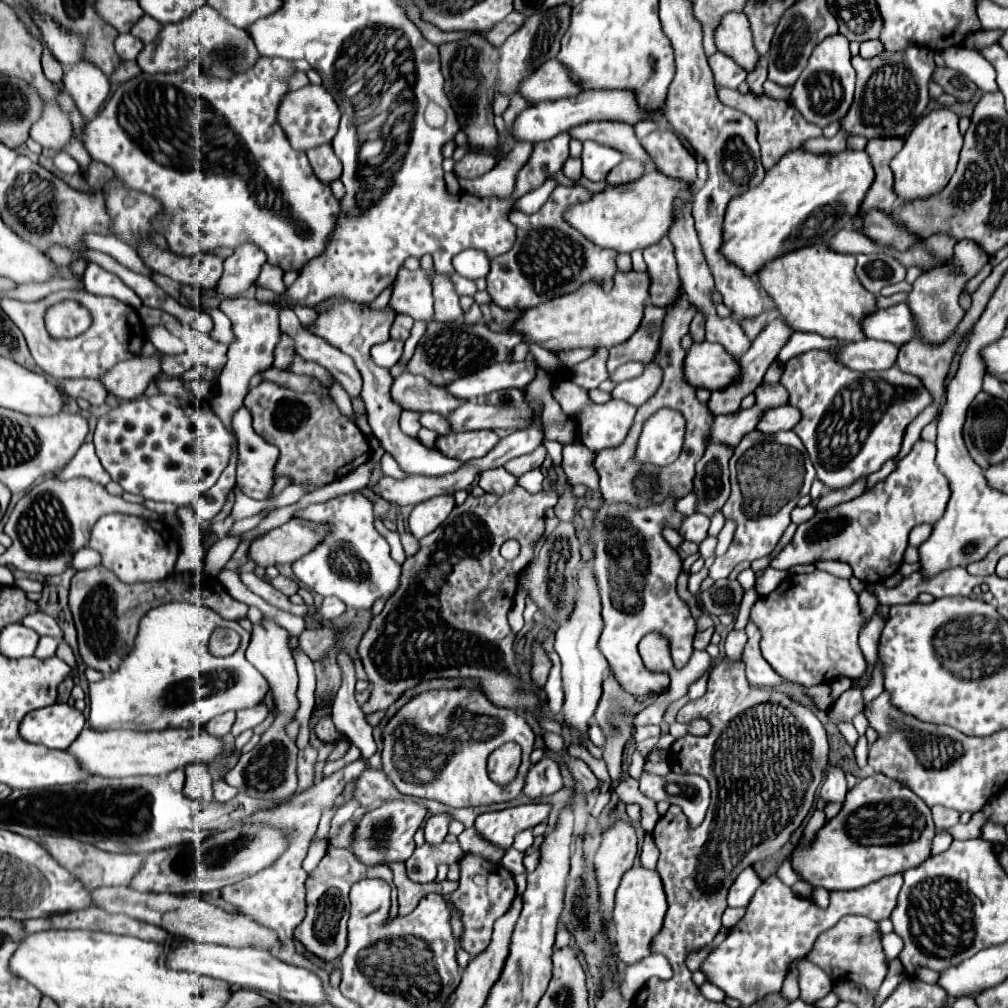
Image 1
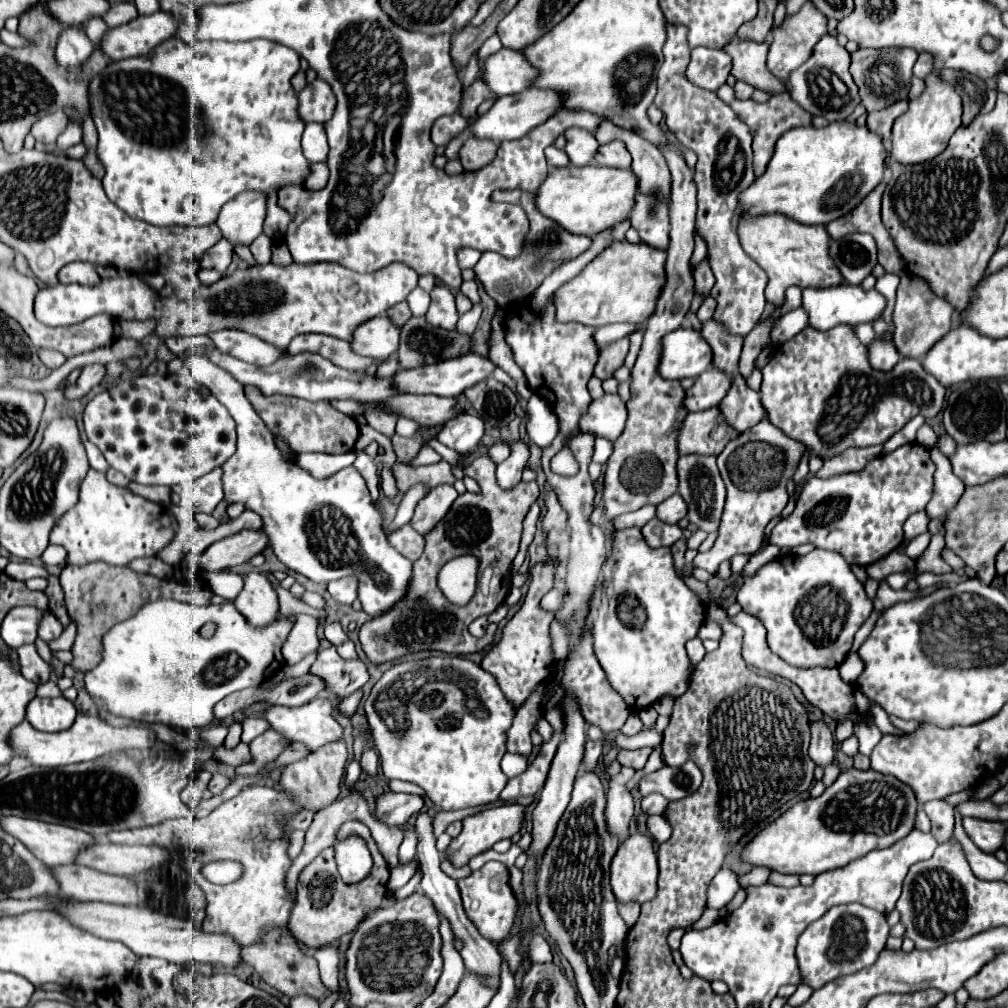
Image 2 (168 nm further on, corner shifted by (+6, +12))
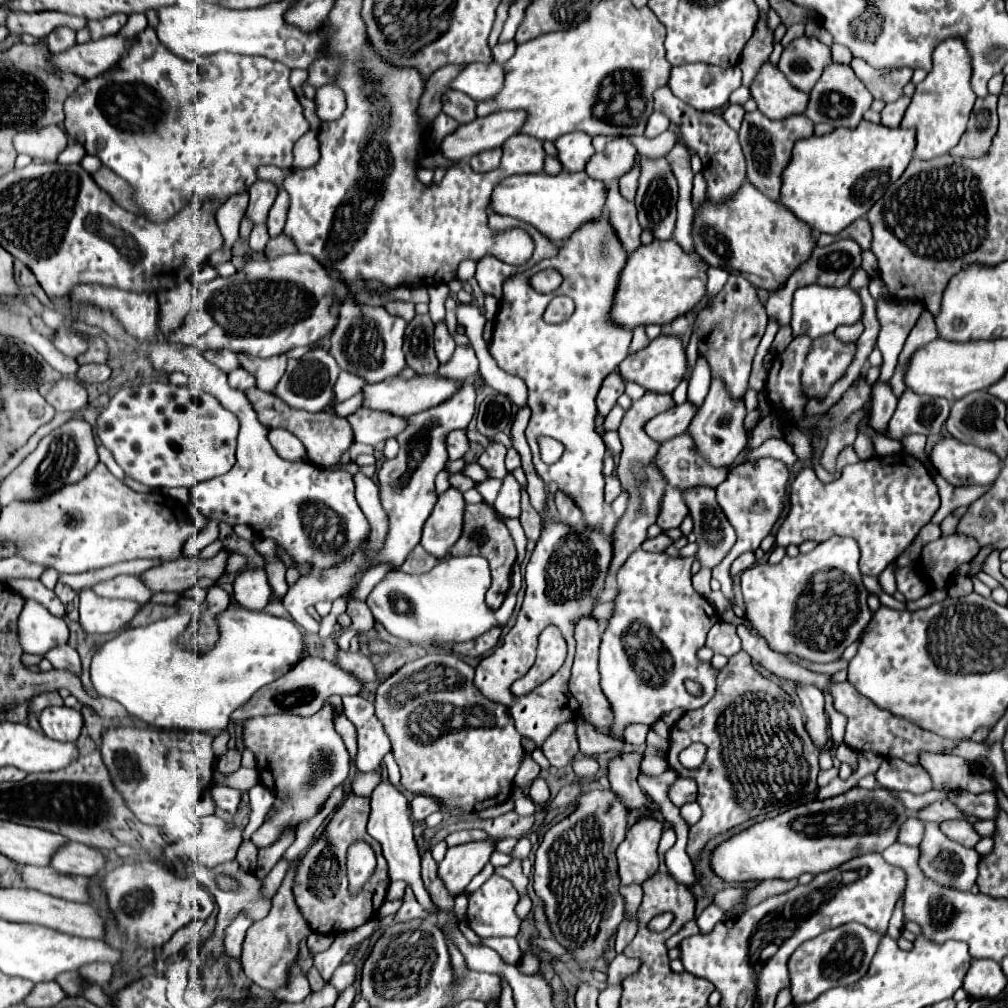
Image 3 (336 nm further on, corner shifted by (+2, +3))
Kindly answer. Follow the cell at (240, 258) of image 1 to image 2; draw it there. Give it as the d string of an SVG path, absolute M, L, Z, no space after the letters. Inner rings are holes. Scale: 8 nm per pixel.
M240 192L222 206L216 224L232 244L250 246L252 240L262 234L264 218L266 196L262 192Z

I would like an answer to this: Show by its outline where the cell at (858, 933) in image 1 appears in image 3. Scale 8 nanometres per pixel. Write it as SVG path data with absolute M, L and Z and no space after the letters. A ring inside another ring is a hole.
M848 923L840 925L836 929L830 929L804 945L800 945L794 955L790 957L790 991L794 997L794 1003L808 1003L814 1001L818 995L822 995L828 989L834 987L846 987L854 985L868 973L870 961L882 941L884 933L876 933L874 929L868 929L860 923Z

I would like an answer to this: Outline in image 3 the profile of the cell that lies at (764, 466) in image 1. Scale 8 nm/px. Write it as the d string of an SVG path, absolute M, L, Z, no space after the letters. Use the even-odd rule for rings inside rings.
M762 457L756 461L744 461L736 467L732 467L728 471L726 481L722 481L716 487L718 493L718 503L724 509L730 525L734 527L738 539L734 543L734 547L730 549L730 553L724 557L724 561L720 561L720 565L716 565L716 569L712 569L712 577L720 581L722 585L722 593L730 599L732 597L732 579L730 579L730 565L732 561L746 553L746 551L756 551L760 547L760 541L772 531L772 527L776 525L776 521L780 519L782 511L784 511L784 497L786 497L786 487L788 487L788 467L780 461L780 459L772 459L772 457Z

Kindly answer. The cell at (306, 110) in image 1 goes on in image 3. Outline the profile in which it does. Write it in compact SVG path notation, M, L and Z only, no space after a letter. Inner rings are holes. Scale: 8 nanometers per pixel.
M334 85L320 87L316 91L314 103L316 103L316 115L320 117L320 121L334 121L346 109L344 93L338 87L334 87Z

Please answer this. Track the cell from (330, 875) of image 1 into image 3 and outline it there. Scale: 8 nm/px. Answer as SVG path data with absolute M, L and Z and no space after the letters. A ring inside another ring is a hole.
M350 795L342 803L340 811L326 825L324 837L316 845L312 845L312 849L308 849L308 853L304 855L304 859L300 863L300 869L298 869L296 881L294 881L294 897L296 897L296 905L298 905L300 913L304 915L306 923L316 933L332 935L332 933L340 933L340 931L358 929L360 925L370 921L376 915L376 911L382 907L382 903L386 901L386 891L390 885L388 865L382 857L380 845L376 845L376 839L372 839L366 831L368 813L370 813L370 799ZM358 839L364 839L372 847L376 847L378 865L376 865L376 873L368 881L368 895L350 897L348 879L346 879L346 849L352 841L358 841Z

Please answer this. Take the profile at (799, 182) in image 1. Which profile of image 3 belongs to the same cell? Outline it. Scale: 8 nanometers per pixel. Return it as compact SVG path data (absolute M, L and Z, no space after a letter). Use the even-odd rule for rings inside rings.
M862 121L852 129L834 129L822 137L806 137L796 141L792 157L784 169L778 205L792 211L820 233L836 235L856 219L866 217L868 209L886 193L912 161L916 145L914 129L884 129Z

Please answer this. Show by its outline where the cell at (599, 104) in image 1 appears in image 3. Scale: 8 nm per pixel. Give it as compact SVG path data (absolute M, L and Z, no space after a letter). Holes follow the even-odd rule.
M500 111L478 117L466 125L460 125L452 135L448 135L442 141L440 151L450 161L470 159L474 153L502 147L508 137L520 133L520 125L524 125L524 113L520 111Z

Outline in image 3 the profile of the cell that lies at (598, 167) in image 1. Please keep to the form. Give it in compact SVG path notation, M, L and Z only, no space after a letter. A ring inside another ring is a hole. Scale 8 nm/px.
M566 133L556 139L558 159L562 161L566 171L584 171L584 165L594 155L592 137L586 133Z

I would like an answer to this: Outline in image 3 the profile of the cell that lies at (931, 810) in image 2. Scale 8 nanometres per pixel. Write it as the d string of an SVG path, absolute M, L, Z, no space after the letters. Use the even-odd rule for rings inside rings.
M926 823L920 849L924 853L920 857L920 867L928 877L956 889L970 889L976 883L980 855L944 837L938 823Z

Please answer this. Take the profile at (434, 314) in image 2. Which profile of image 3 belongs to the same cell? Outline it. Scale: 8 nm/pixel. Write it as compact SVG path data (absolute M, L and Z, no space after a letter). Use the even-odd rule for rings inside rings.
M446 321L436 323L436 327L434 327L434 343L436 343L436 355L438 355L440 363L446 363L452 357L454 347L456 347L456 343L454 343L448 327L446 327Z

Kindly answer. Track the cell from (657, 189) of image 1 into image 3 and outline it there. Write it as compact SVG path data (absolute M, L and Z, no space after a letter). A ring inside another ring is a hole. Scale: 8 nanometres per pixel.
M562 171L558 175L548 175L548 173L512 175L494 189L490 211L522 219L534 225L548 239L562 243L576 229L580 229L580 225L606 217L606 209L604 209L606 193L608 193L608 185L604 181L596 181L588 177L588 173L584 171L580 173Z

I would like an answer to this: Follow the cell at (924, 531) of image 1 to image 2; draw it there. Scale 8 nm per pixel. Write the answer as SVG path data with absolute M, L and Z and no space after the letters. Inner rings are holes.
M934 446L930 450L930 458L936 464L936 472L934 472L934 496L926 506L926 512L930 518L944 518L948 510L952 510L960 496L964 494L964 484L952 476L952 466L950 460Z

